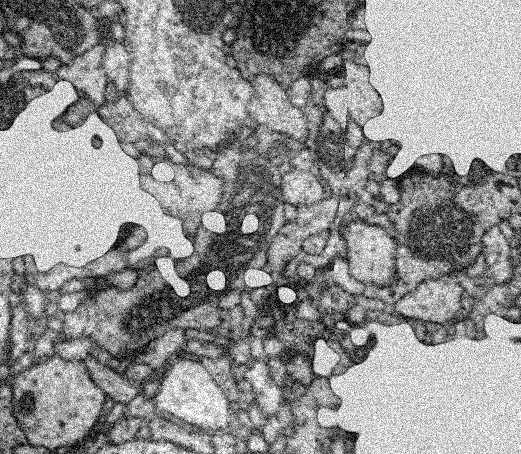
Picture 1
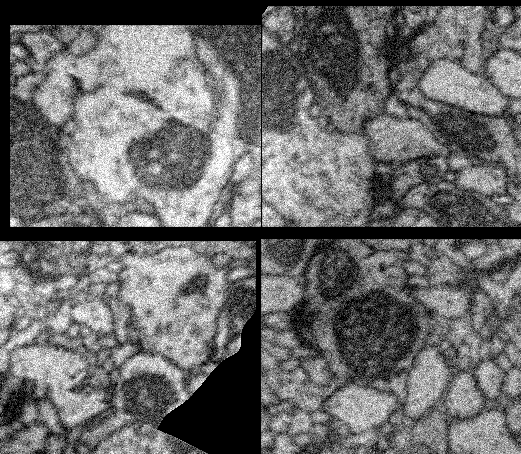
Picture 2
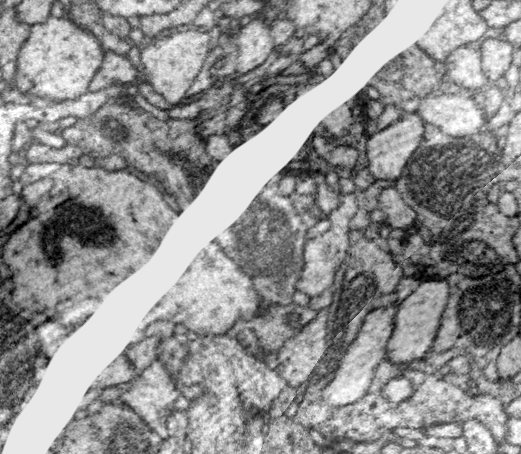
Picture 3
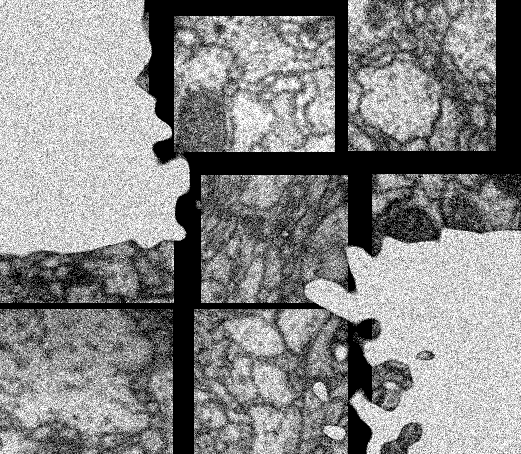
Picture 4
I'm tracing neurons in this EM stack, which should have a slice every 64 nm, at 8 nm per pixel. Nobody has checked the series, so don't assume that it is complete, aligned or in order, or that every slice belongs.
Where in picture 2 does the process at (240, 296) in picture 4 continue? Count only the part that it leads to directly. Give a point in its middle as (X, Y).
(96, 314)

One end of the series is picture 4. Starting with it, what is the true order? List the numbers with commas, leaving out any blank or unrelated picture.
4, 3, 2, 1

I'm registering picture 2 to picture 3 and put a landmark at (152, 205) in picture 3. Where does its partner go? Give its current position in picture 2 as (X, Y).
(197, 94)

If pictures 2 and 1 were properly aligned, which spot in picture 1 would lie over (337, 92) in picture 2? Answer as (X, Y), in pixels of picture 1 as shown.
(256, 45)

